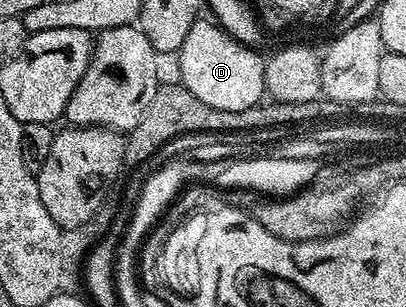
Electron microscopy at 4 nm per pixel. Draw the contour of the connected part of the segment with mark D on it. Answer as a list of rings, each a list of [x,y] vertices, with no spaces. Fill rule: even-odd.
[[[201,20],[190,28],[182,48],[179,81],[198,100],[210,104],[210,108],[222,108],[222,112],[242,112],[242,108],[261,105],[265,97],[263,57],[255,49],[242,45],[232,39],[220,25],[212,20]],[[261,97],[261,98],[260,98]]]

